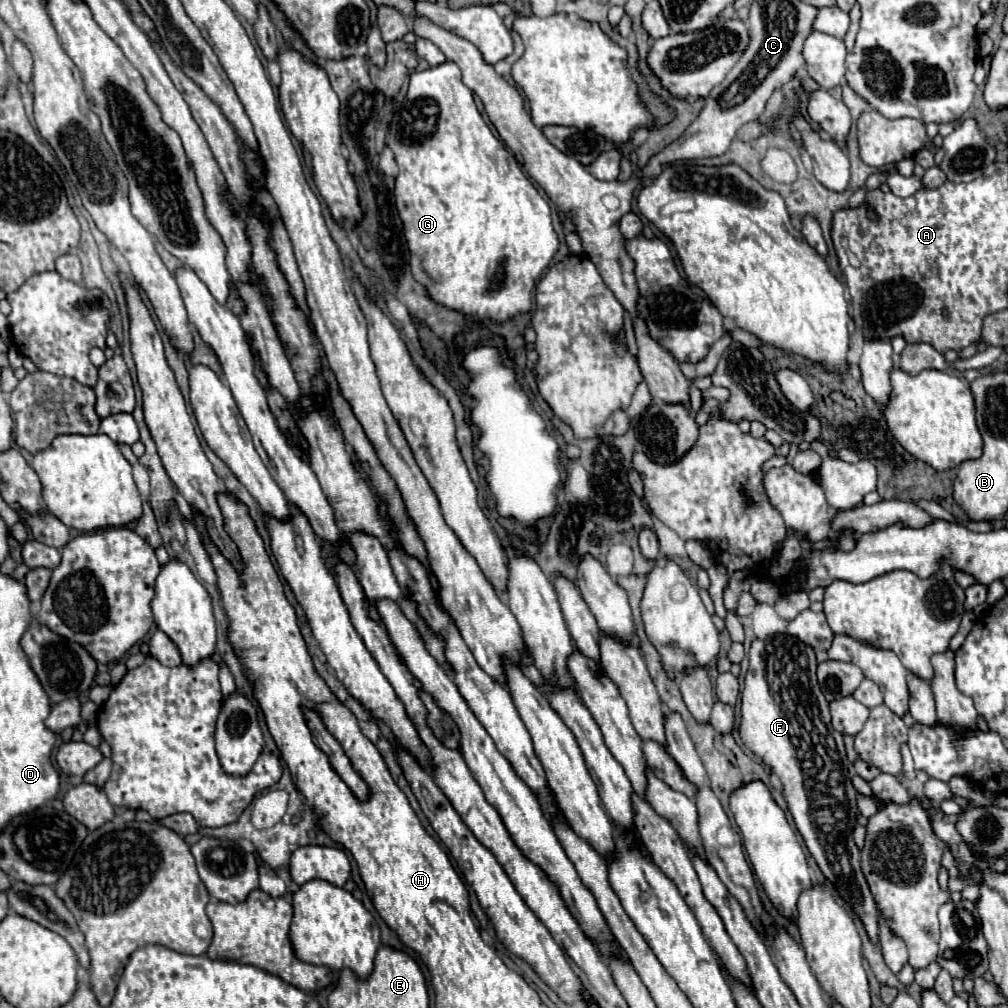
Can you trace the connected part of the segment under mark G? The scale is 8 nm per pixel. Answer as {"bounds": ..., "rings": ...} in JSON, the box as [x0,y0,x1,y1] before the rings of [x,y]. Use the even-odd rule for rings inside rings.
{"bounds":[387,62,559,322],"rings":[[[445,62],[437,68],[429,68],[429,70],[411,74],[407,96],[405,96],[401,108],[395,112],[395,118],[393,118],[389,132],[387,132],[387,146],[393,150],[395,162],[399,164],[399,176],[395,182],[395,206],[397,206],[399,218],[403,222],[405,240],[407,240],[407,246],[411,252],[411,272],[413,272],[415,280],[425,286],[427,296],[435,304],[457,310],[457,312],[471,316],[475,320],[489,318],[493,322],[505,322],[517,314],[529,312],[531,310],[531,294],[535,288],[535,278],[539,278],[543,274],[543,270],[549,266],[551,258],[555,256],[555,252],[559,248],[557,234],[553,232],[553,226],[551,226],[551,210],[549,210],[549,204],[543,200],[543,196],[535,190],[535,186],[523,174],[515,156],[507,152],[507,148],[493,136],[493,132],[485,124],[483,116],[479,114],[479,110],[475,106],[473,92],[461,82],[461,70],[457,68],[457,64]]]}

